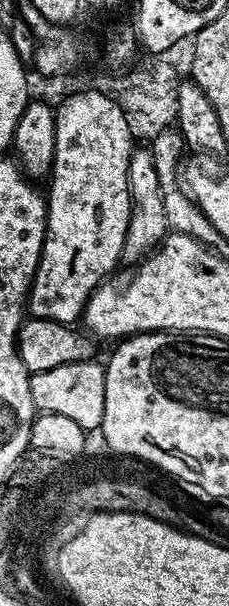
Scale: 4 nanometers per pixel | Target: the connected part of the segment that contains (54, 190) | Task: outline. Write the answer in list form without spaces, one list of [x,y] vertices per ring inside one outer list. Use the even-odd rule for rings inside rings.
[[[89,88],[86,94],[73,94],[61,103],[56,103],[55,156],[51,177],[47,182],[45,243],[27,299],[27,310],[32,317],[66,324],[76,323],[76,318],[78,321],[84,315],[85,306],[97,287],[116,271],[113,269],[117,261],[125,254],[125,237],[129,231],[129,216],[133,212],[129,169],[134,149],[135,139],[128,127],[127,116],[114,98]]]

